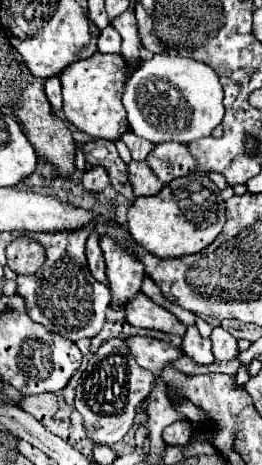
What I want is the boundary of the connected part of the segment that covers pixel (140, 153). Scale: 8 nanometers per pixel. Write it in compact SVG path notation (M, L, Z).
M125 131L125 135L119 135L119 139L129 147L129 151L131 151L131 155L133 155L133 159L135 161L143 161L147 155L149 155L149 151L155 147L153 143L149 143L149 141L145 141L145 139L139 139L133 131Z

